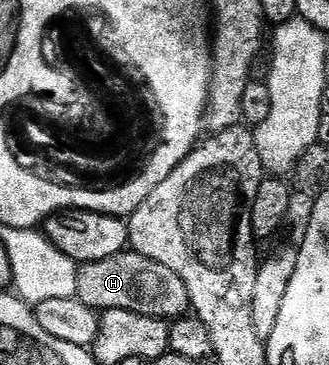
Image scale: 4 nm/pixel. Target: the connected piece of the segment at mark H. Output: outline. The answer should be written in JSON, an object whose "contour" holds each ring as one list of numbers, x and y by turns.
{"contour":[[134,252,109,256,109,260,82,263,75,298,96,312,124,310,137,312,137,316,164,320,182,318,191,310,189,292,182,280,172,270,165,268,165,264]]}

